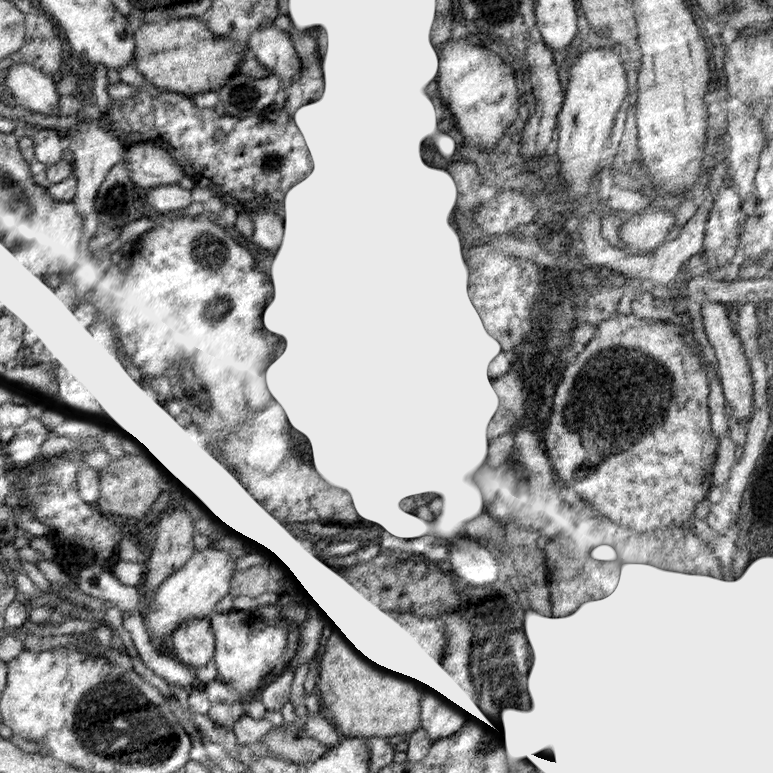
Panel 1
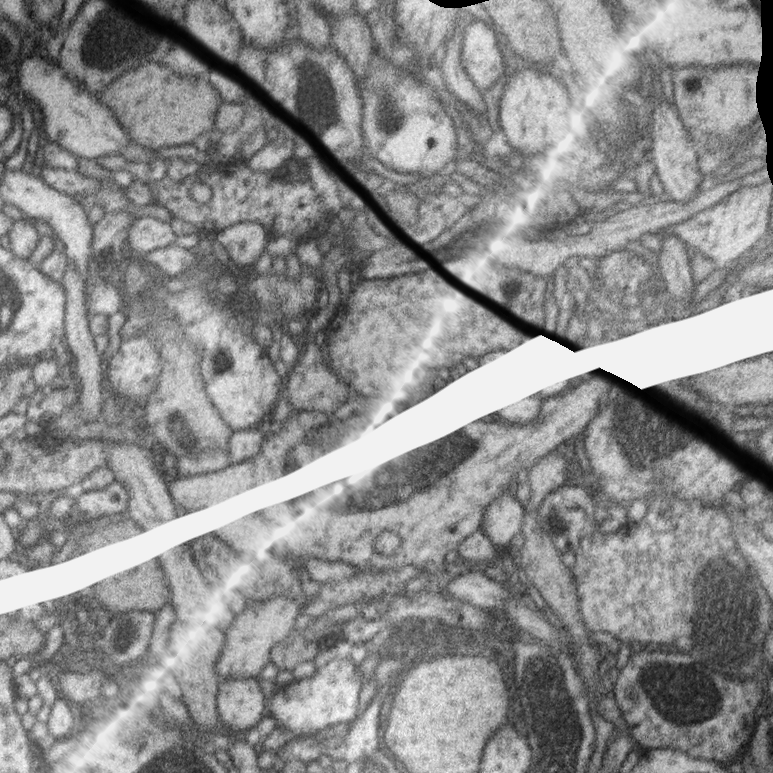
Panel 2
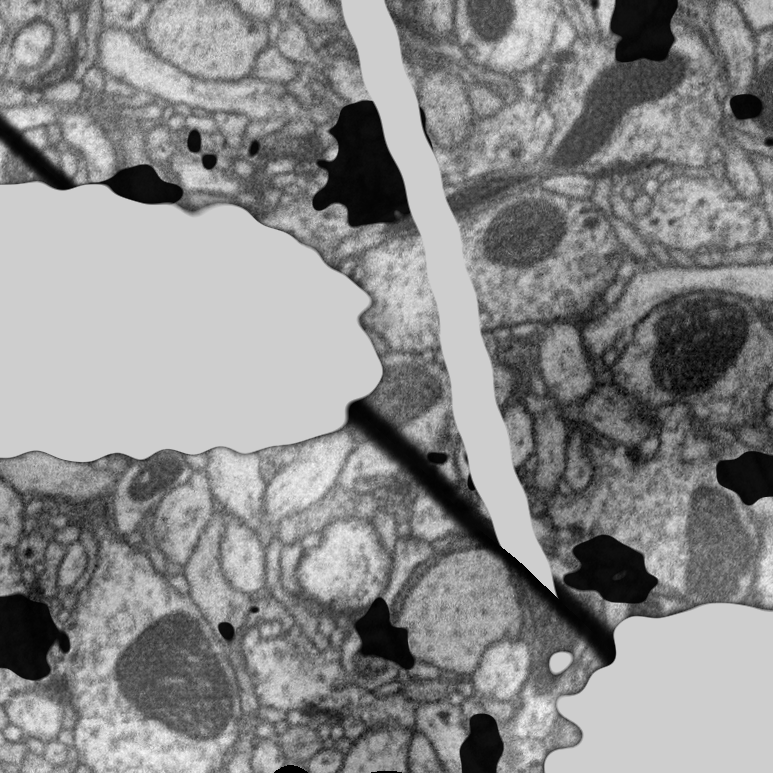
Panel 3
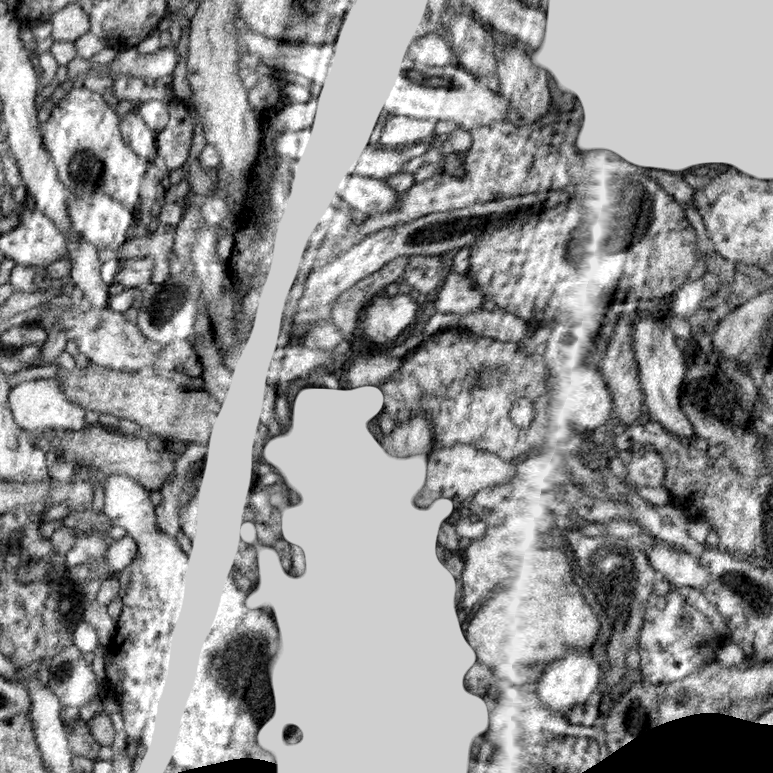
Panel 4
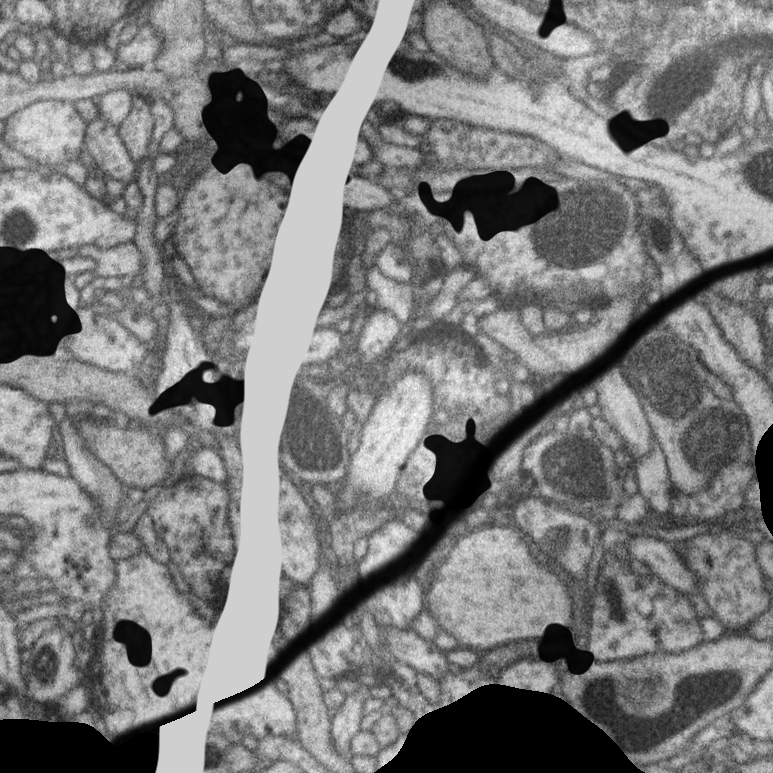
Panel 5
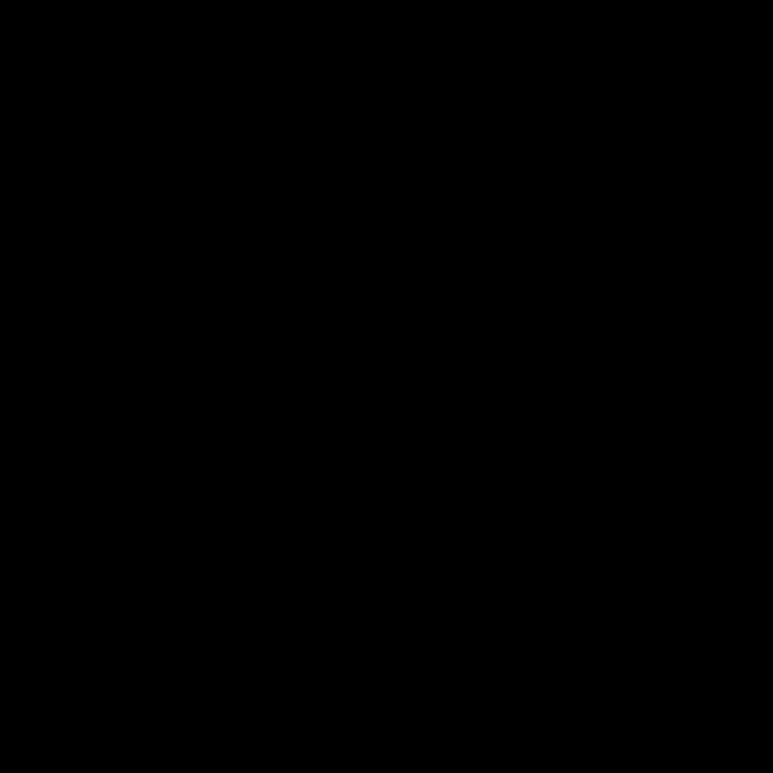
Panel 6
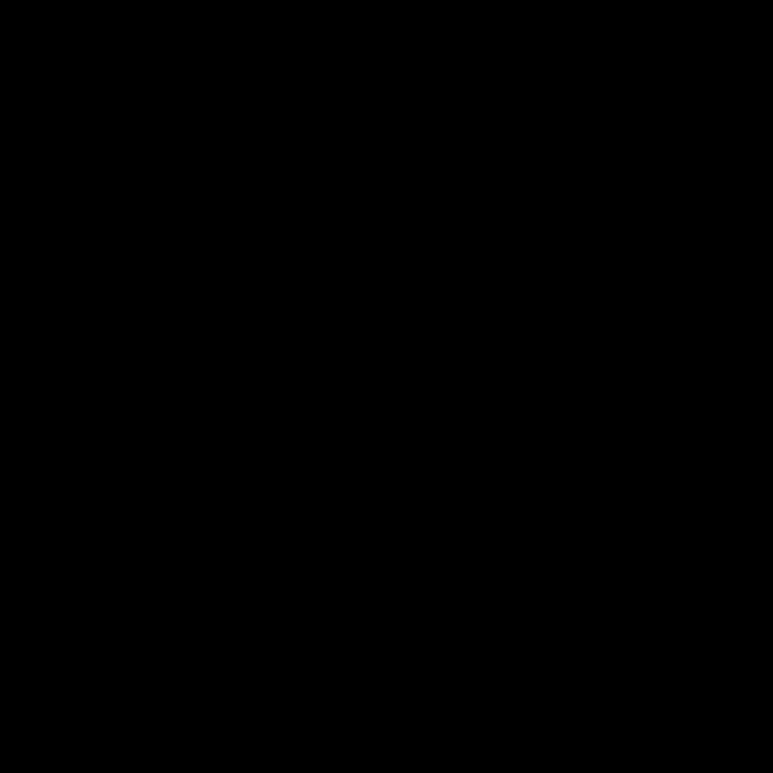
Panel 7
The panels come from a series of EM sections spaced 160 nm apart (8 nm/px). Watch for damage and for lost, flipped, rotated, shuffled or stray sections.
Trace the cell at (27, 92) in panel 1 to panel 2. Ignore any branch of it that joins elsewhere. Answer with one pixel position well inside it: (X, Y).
(38, 201)

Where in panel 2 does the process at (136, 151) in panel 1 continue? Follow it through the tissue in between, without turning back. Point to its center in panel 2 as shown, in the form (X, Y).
(144, 235)

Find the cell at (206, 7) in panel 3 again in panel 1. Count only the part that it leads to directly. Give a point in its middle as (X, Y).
(182, 55)

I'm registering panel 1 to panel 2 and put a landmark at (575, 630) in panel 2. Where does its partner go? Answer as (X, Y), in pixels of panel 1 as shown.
(538, 604)

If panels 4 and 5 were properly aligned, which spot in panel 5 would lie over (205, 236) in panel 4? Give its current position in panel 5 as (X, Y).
(159, 223)

